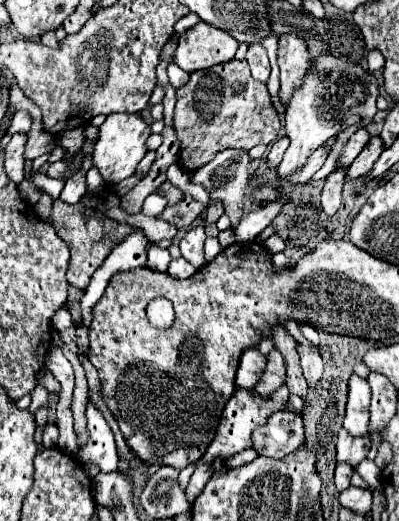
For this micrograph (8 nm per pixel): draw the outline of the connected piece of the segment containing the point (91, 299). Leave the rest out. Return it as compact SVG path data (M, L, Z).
M136 229L126 241L122 241L104 261L104 265L94 273L88 289L84 291L82 297L82 325L86 329L90 329L92 323L92 307L96 305L98 297L104 293L104 287L108 285L110 277L118 271L128 271L128 269L136 269L136 267L144 267L146 265L146 253L144 247L148 245L148 239L144 237L144 231Z

